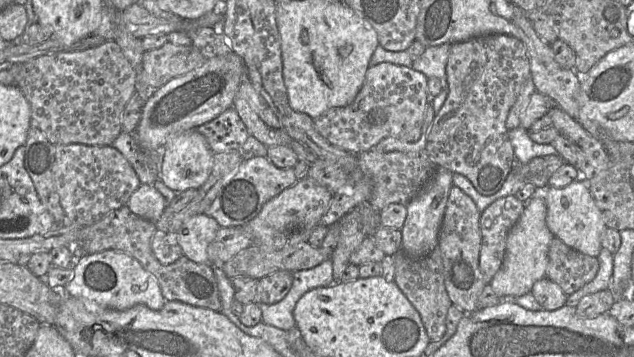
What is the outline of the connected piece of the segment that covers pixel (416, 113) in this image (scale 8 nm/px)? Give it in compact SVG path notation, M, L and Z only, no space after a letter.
M383 62L369 67L354 101L348 106L330 108L315 118L316 129L329 143L351 153L371 150L386 137L416 142L430 100L427 81L423 73L406 66Z

